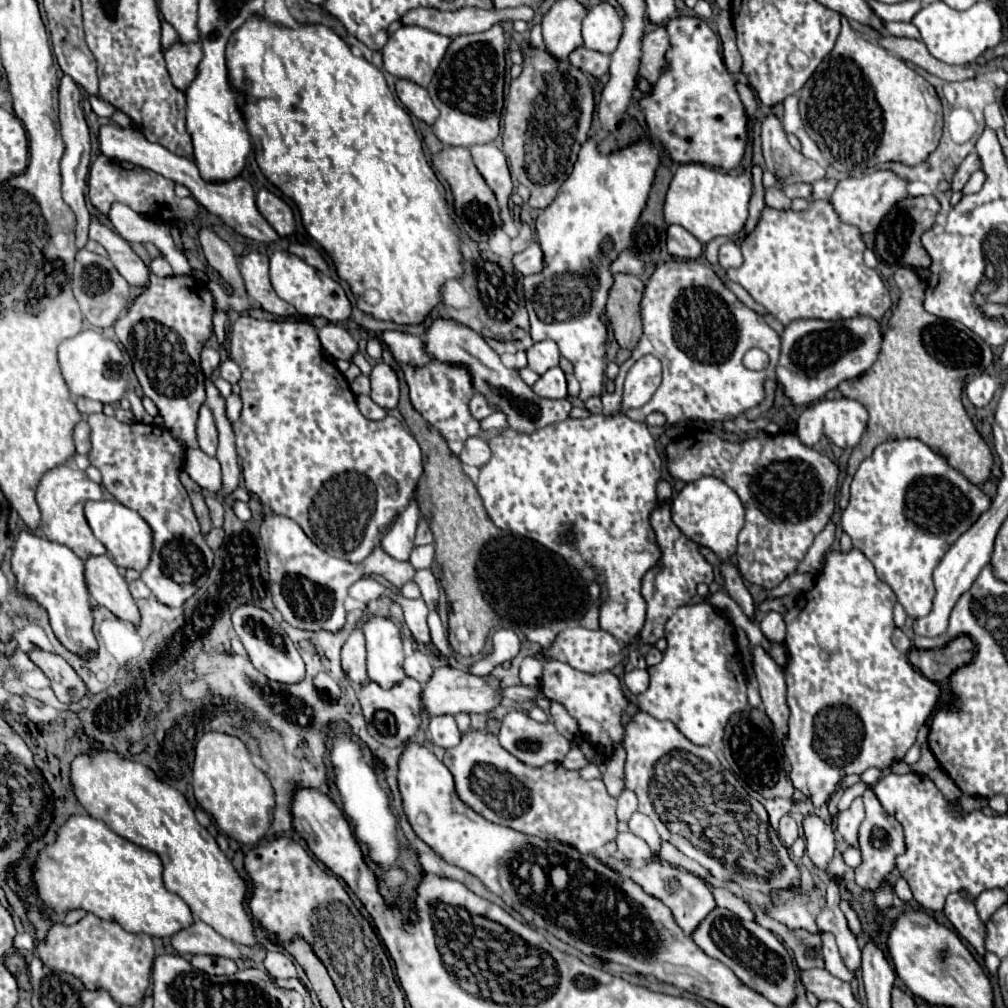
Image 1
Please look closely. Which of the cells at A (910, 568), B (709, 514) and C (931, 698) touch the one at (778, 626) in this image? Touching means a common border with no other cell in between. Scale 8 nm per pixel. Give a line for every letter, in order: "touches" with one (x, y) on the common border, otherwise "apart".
A: apart
B: apart
C: touches (785, 628)

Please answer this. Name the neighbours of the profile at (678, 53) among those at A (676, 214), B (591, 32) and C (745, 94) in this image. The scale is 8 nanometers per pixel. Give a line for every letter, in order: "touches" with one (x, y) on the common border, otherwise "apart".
A: touches (706, 165)
B: apart
C: touches (741, 101)

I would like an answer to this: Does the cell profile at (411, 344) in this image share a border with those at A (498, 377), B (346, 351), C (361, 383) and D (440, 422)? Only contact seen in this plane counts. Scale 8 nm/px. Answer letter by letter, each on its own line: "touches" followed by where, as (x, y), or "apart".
A: touches (425, 348)
B: apart
C: apart
D: touches (416, 365)

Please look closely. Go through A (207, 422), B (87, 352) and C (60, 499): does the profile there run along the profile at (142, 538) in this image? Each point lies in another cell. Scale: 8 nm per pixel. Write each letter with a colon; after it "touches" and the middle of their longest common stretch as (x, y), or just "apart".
A: apart
B: apart
C: touches (89, 525)

